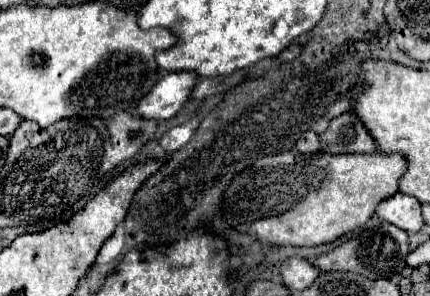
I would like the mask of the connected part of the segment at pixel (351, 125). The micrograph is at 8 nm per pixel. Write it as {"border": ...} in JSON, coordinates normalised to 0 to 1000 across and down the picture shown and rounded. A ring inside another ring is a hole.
{"border":[[[823,385],[777,399],[753,453],[744,453],[753,520],[865,520],[874,514],[870,473]]]}

